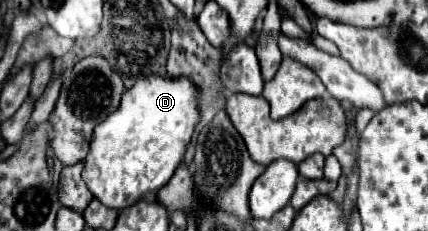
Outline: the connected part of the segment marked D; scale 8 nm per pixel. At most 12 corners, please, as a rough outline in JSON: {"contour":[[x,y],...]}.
{"contour":[[143,78],[95,128],[83,180],[123,210],[169,182],[199,120]]}

